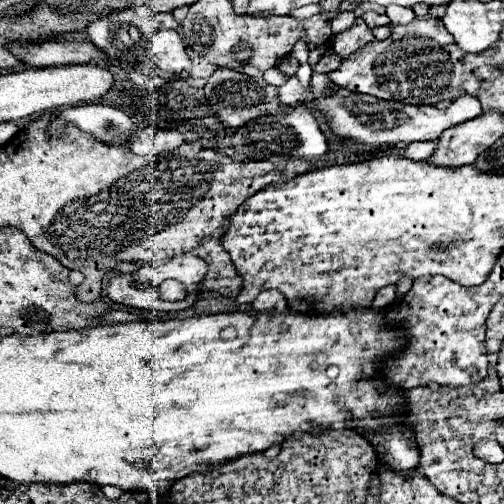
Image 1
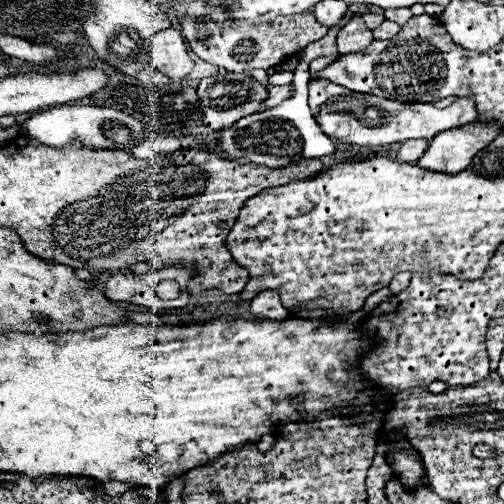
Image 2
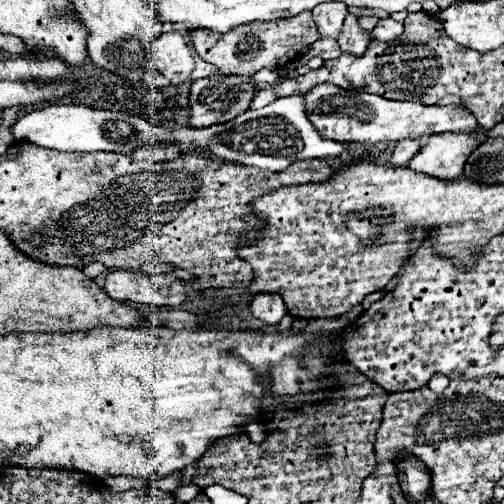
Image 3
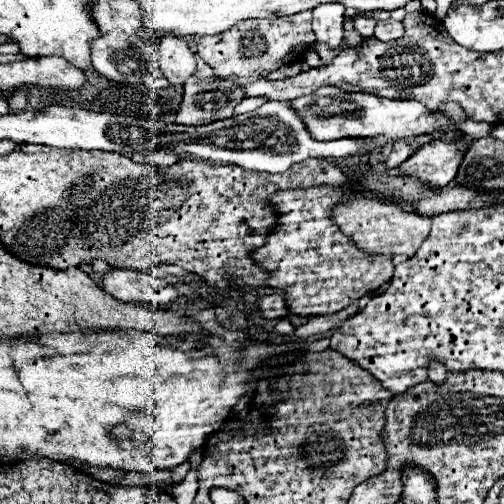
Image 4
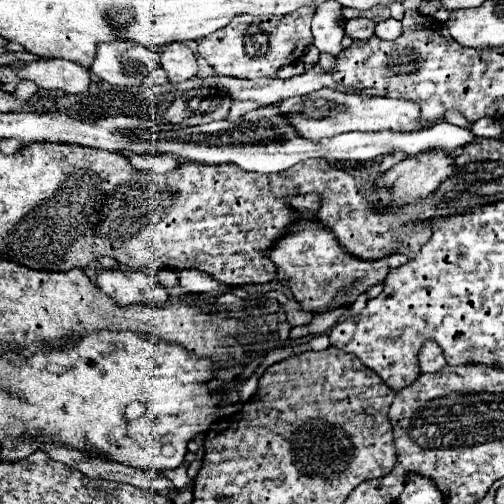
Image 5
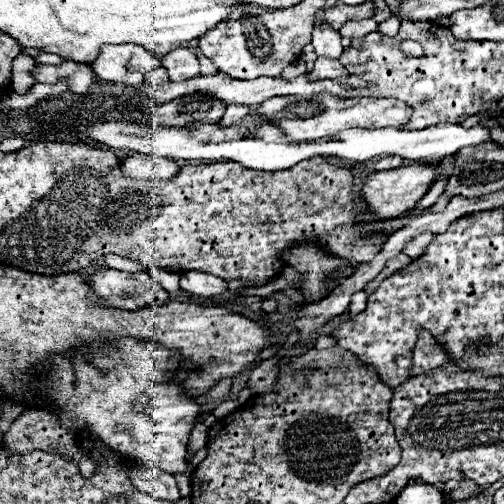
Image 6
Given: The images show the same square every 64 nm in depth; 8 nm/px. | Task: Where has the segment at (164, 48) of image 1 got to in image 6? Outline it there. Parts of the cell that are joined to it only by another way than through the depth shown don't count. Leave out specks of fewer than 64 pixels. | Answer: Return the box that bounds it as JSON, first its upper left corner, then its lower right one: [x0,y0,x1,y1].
[162,46,200,82]

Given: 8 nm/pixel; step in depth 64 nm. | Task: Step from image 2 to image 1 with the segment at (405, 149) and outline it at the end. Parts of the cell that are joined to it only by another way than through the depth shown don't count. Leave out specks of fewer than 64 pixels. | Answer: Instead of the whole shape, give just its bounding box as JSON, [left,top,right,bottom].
[404,142,436,160]

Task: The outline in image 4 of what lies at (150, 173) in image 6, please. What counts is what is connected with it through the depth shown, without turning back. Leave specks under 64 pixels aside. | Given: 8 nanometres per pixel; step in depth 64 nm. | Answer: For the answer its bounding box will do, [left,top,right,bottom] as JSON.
[132,150,178,168]

